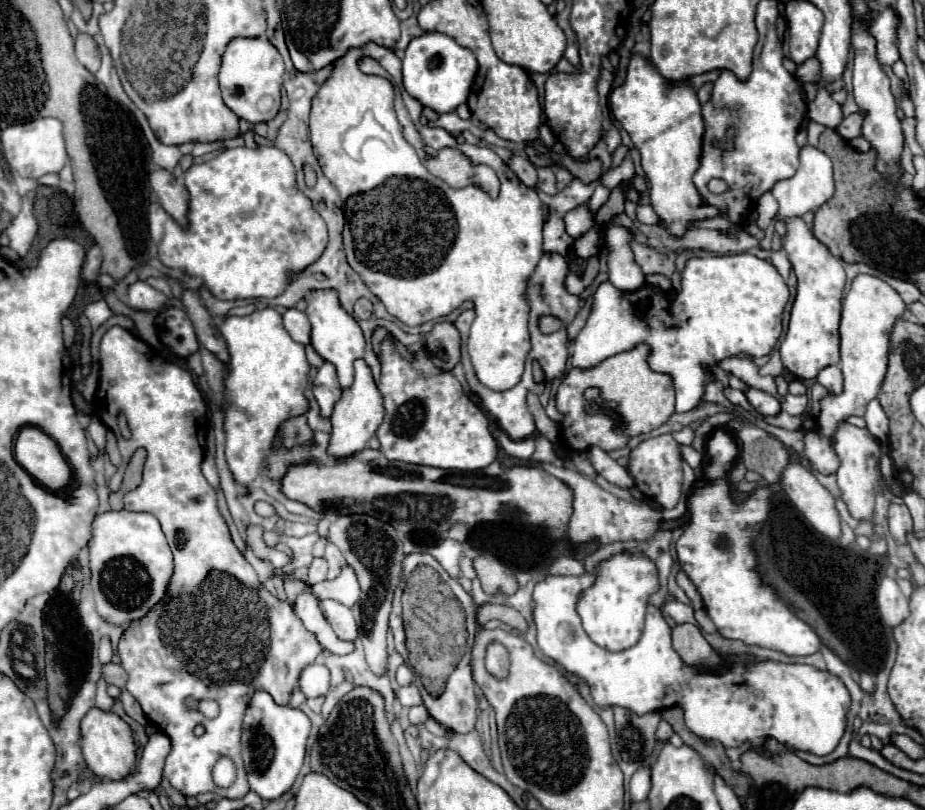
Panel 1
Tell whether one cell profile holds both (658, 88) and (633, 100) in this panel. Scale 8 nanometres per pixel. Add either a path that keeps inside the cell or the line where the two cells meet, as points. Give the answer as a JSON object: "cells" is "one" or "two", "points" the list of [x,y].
{"cells":"one","points":[[634,101]]}

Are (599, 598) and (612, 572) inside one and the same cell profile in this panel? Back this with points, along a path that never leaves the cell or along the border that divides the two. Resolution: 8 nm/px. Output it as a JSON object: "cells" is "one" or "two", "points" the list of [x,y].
{"cells":"one","points":[[604,585]]}

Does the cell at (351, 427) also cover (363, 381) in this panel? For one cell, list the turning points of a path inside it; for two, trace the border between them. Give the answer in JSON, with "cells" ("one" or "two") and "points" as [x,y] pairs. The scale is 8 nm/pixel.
{"cells":"one","points":[[362,405]]}

